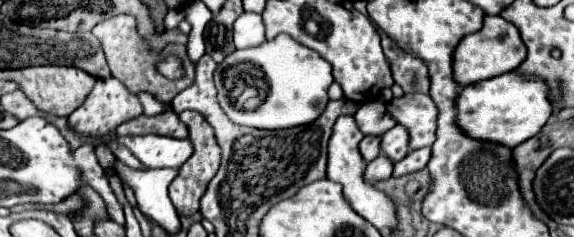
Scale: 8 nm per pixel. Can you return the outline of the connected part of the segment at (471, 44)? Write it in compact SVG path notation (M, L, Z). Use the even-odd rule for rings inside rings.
M484 16L484 26L482 30L468 34L460 40L460 44L454 50L454 60L452 60L452 78L460 86L474 84L478 80L488 80L494 76L502 76L516 66L522 64L526 58L526 46L520 38L520 32L516 26L506 22L500 16Z

